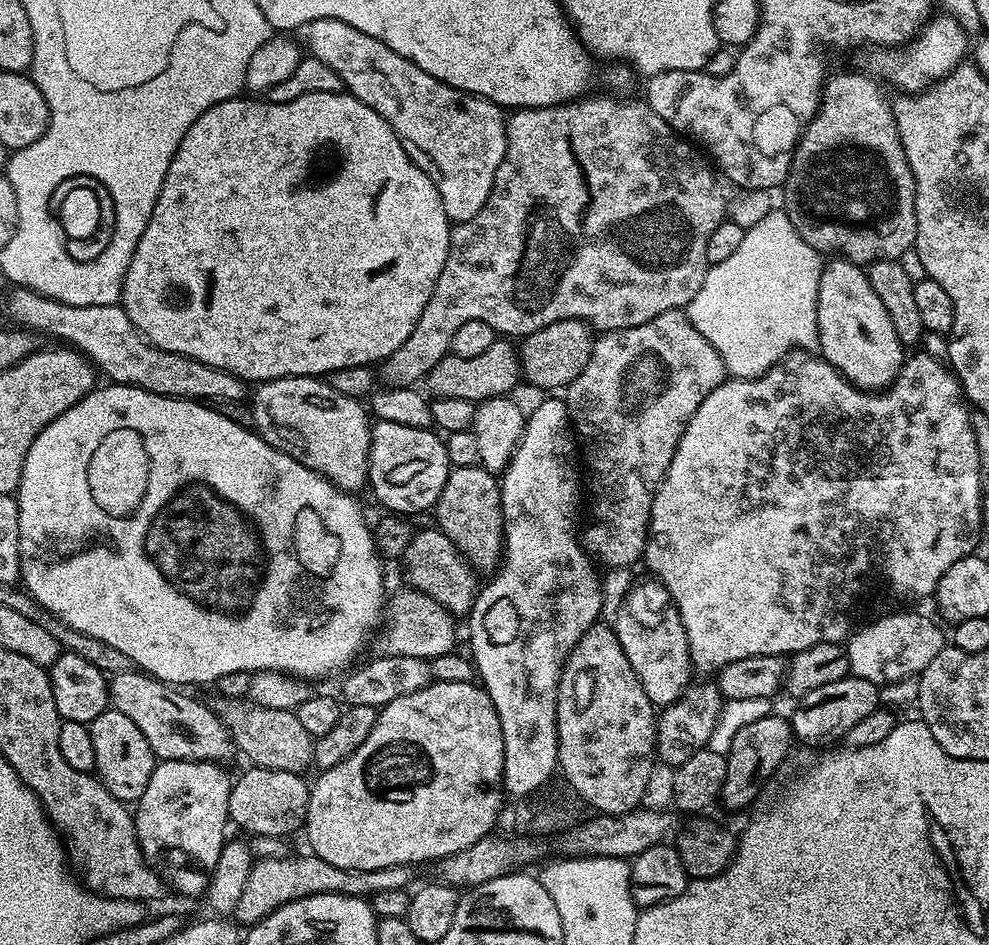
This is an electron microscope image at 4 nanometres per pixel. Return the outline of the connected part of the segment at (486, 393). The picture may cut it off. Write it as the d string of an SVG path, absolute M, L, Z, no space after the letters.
M498 338L485 350L478 354L478 358L458 358L446 355L434 370L430 370L426 377L427 391L436 398L466 398L473 402L489 400L495 396L509 395L516 383L521 383L520 357L518 348L511 339Z

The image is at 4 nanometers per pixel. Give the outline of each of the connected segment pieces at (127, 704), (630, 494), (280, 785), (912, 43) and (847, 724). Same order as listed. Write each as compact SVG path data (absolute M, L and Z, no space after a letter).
M139 670L130 672L120 672L117 676L111 677L108 681L108 698L111 707L116 708L142 734L146 734L146 742L150 742L152 753L161 761L165 760L211 760L213 762L227 761L227 756L234 752L234 745L228 729L224 727L222 721L216 717L215 712L207 703L199 704L192 696L187 696L187 691L179 687L166 684L163 680L157 680L155 676L149 676Z
M680 310L658 314L658 318L646 322L642 326L603 333L593 343L590 362L586 362L586 370L582 370L582 374L578 374L578 378L573 384L569 384L566 389L568 418L575 435L579 439L580 436L584 439L584 460L588 463L588 476L592 479L593 486L596 487L596 497L592 500L592 524L586 525L585 528L583 525L582 528L582 547L593 561L599 562L601 560L605 569L631 569L635 560L639 561L643 557L644 543L648 540L648 523L652 517L652 497L656 495L657 488L664 481L666 470L674 458L674 450L678 446L690 418L694 418L694 410L698 410L698 406L702 406L706 394L710 394L719 384L724 383L725 379L726 369L718 350L691 324L687 315Z
M269 768L247 769L239 777L235 777L228 803L228 814L233 825L236 824L257 836L291 837L291 832L299 833L304 826L308 809L309 785L304 784L305 777L286 770L270 770Z
M936 14L929 19L928 23L908 41L899 50L876 50L872 57L868 60L867 71L873 77L879 78L881 81L889 80L894 87L900 88L901 93L915 94L923 92L924 89L932 87L937 80L941 80L943 76L948 76L958 67L965 59L964 51L970 48L970 36L964 32L962 26L959 25L954 18L945 14Z
M851 674L844 676L840 681L829 682L824 686L820 686L816 690L810 691L805 696L801 696L796 704L797 708L790 715L790 723L795 739L800 740L804 744L828 744L824 746L832 746L836 739L843 737L854 726L858 726L858 722L862 722L862 718L866 718L866 714L870 714L874 709L881 707L880 700L881 689L870 681L864 681L860 677Z

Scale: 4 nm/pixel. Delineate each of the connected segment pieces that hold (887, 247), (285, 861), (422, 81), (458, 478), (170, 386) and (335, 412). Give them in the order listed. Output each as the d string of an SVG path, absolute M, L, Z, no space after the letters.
M861 72L827 77L820 107L803 125L804 133L792 152L792 160L787 161L788 177L782 185L782 209L793 222L794 230L817 252L832 252L828 254L867 266L875 260L894 260L903 257L903 252L913 251L916 243L916 179L902 150L889 97L884 97L879 88L881 85L871 75Z
M305 854L305 856L266 856L257 859L250 870L246 890L238 898L234 920L237 925L251 926L266 918L274 910L314 894L342 894L343 896L362 896L371 898L382 890L405 890L412 880L413 869L407 864L386 866L382 870L346 870L330 866L322 858Z
M314 20L307 25L307 32L308 48L312 51L309 53L315 59L326 62L326 66L330 66L330 70L342 78L349 96L370 106L370 110L378 113L392 127L408 157L432 179L449 221L461 224L474 218L474 214L486 206L486 198L490 198L490 190L494 186L494 174L506 154L508 125L502 109L480 96L472 96L469 92L460 93L457 88L438 82L438 78L426 74L426 70L417 64L390 50L386 42L370 38L370 34L362 34L362 30L354 30L354 26L341 20Z
M479 466L475 468L452 468L446 478L446 486L442 486L442 494L436 499L435 512L437 520L435 523L438 528L460 551L465 561L477 573L495 573L504 551L504 515L502 514L502 502L500 501L500 480L493 473Z
M16 286L11 291L12 293L8 296L8 316L13 320L13 322L11 321L13 325L33 334L45 332L48 336L57 336L60 339L57 341L75 348L78 352L83 352L103 375L104 372L108 375L107 379L111 383L129 384L135 388L145 388L148 392L153 392L159 396L173 396L179 400L219 402L222 400L243 401L245 399L245 381L239 380L234 374L197 360L191 360L189 356L152 347L136 331L126 314L126 310L119 303L107 304L106 306L70 306L61 300L51 300L49 296L44 296L40 292L33 292L30 288Z
M283 376L277 380L266 380L250 396L254 412L254 431L270 446L290 454L302 466L325 476L335 488L349 494L359 493L360 487L368 484L368 455L372 445L372 424L370 412L361 401L338 394L323 379L315 376Z

